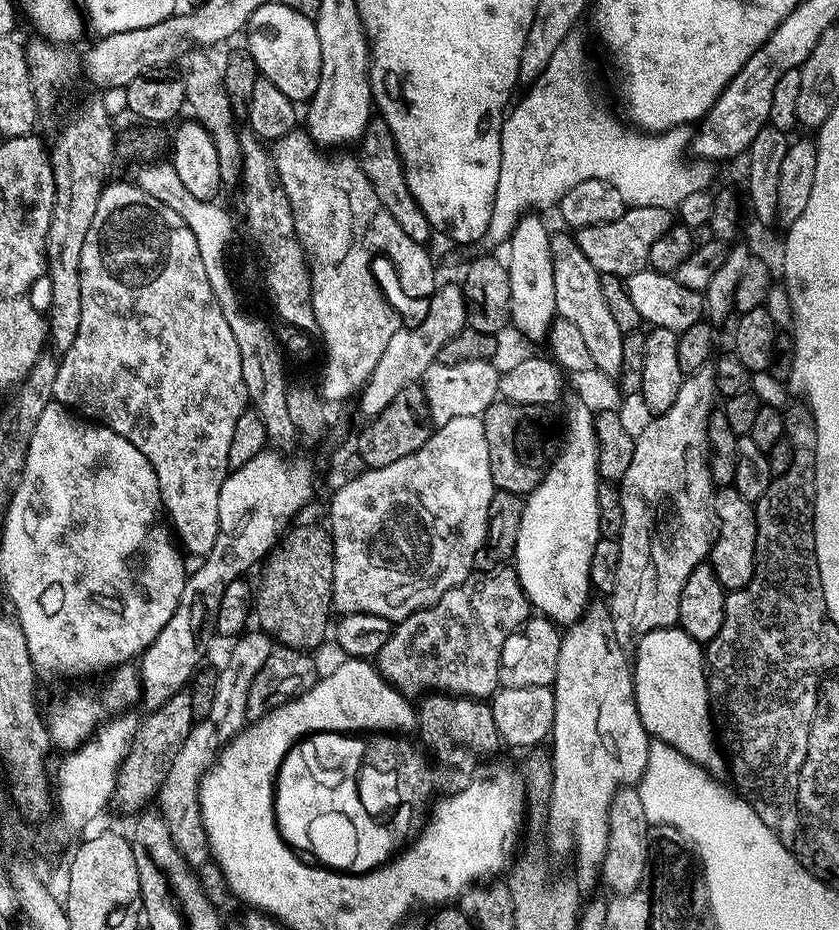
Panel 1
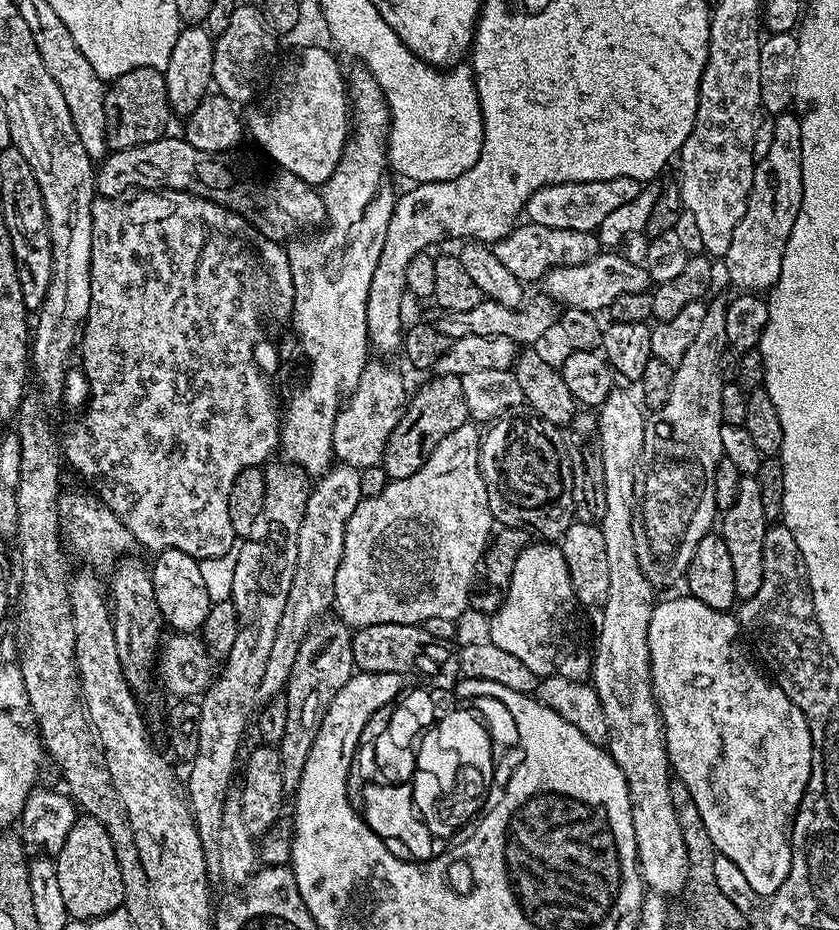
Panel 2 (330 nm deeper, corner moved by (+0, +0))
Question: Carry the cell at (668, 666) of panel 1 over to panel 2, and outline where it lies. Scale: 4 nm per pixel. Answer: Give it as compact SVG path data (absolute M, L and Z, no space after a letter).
M690 594L683 595L676 596L673 600L664 600L661 604L659 601L653 607L650 630L648 631L650 666L652 667L652 693L664 723L668 763L675 779L686 782L686 790L690 790L690 798L694 798L694 806L698 806L698 814L702 814L702 822L706 822L710 842L714 842L717 853L730 858L730 862L734 862L734 866L738 866L738 870L742 870L746 882L750 882L753 897L760 898L760 896L764 896L764 898L771 898L780 889L782 882L786 882L786 874L790 874L790 862L792 861L792 838L790 833L792 821L796 818L796 812L800 809L804 791L810 782L813 758L812 735L800 707L781 690L779 684L769 679L767 675L764 677L756 669L757 661L755 659L752 661L748 657L748 652L744 649L745 641L742 639L739 619L731 611L714 610L710 606L706 606L706 602L698 602Z

